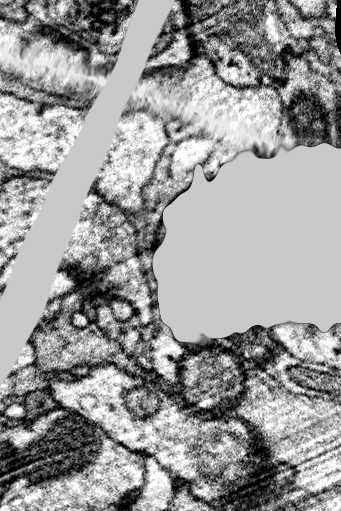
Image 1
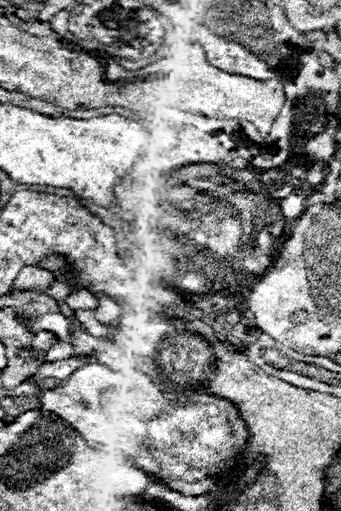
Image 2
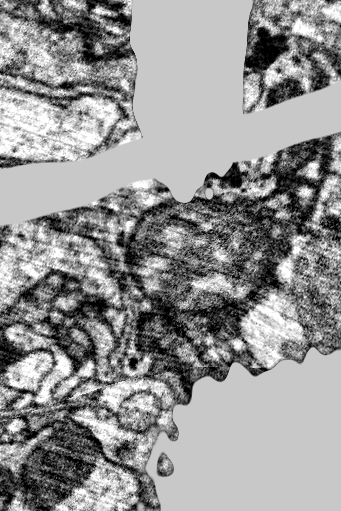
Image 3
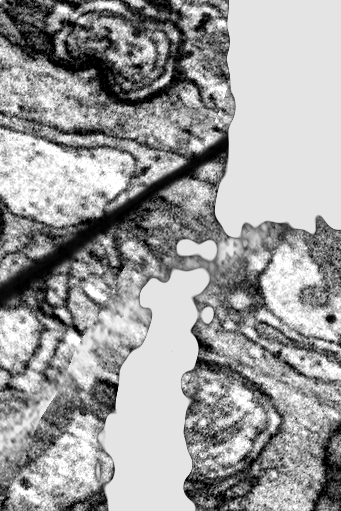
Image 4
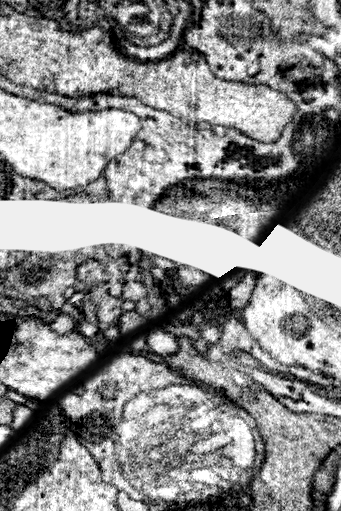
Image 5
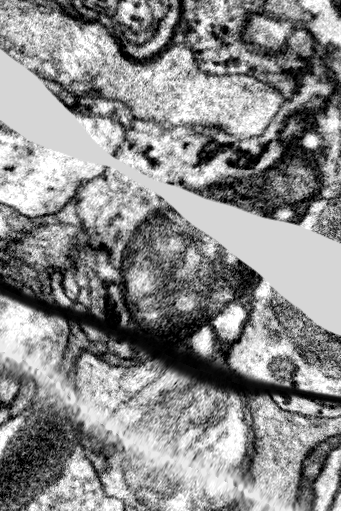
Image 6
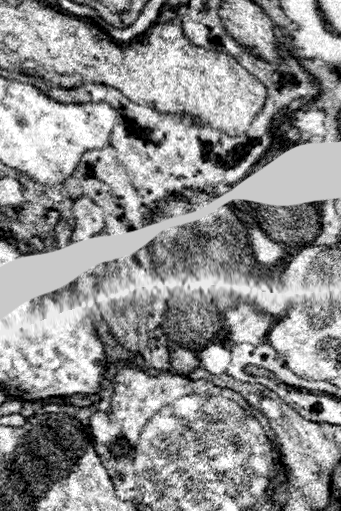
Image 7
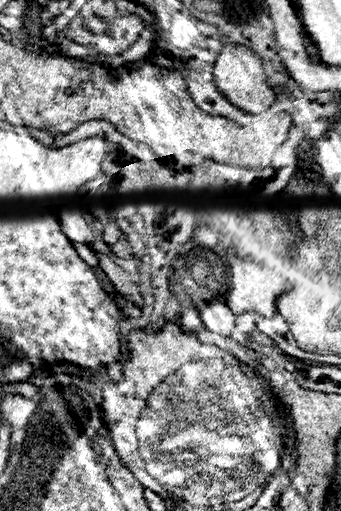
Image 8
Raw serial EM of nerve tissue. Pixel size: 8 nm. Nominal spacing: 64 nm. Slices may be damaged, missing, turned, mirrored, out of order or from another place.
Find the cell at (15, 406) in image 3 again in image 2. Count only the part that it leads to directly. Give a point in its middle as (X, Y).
(62, 370)

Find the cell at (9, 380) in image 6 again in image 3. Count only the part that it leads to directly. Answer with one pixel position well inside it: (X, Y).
(17, 425)

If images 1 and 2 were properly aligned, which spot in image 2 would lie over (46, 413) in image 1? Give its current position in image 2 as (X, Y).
(26, 414)

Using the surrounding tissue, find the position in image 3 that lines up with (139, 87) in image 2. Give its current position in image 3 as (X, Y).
(118, 62)

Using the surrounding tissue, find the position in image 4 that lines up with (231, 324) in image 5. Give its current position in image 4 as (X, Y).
(246, 293)

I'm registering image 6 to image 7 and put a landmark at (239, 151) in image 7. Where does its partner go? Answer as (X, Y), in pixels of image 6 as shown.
(250, 154)

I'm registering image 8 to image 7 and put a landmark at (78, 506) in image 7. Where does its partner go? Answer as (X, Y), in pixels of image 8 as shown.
(87, 485)

